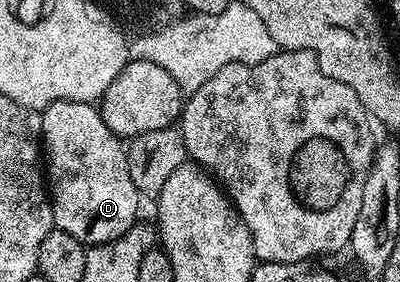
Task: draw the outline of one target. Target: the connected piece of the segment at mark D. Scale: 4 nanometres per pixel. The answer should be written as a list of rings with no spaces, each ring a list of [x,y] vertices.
[[[56,101],[41,113],[43,165],[47,170],[47,192],[53,203],[53,224],[75,235],[86,247],[116,241],[134,225],[137,218],[139,194],[131,183],[129,159],[122,138],[116,137],[103,123],[101,110],[87,101]]]

